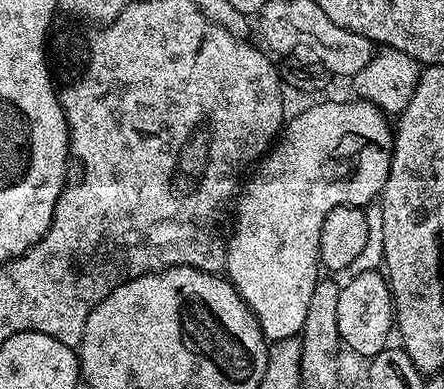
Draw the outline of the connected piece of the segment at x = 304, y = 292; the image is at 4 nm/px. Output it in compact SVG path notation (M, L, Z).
M360 100L360 102L319 102L316 106L301 111L292 122L290 119L284 125L277 141L267 151L262 161L254 167L254 170L256 169L255 175L253 175L253 170L250 177L242 183L241 193L233 206L233 233L227 243L227 269L225 274L236 290L239 291L247 307L255 313L255 318L259 322L259 327L263 329L263 335L266 336L268 343L294 338L303 329L305 316L309 312L309 300L313 300L313 288L321 281L321 263L318 256L321 224L325 224L325 216L329 216L329 212L333 212L333 208L338 206L366 207L367 202L373 201L374 198L376 201L382 195L383 185L389 176L389 168L391 167L391 147L393 145L393 126L392 123L387 122L390 122L388 115L384 114L382 109L374 102L366 100Z

